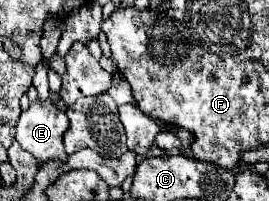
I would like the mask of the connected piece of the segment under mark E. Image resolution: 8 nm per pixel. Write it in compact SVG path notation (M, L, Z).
M50 98L34 100L18 118L16 140L26 152L34 154L38 164L46 164L52 158L66 160L62 136L68 130L68 124L66 112Z

